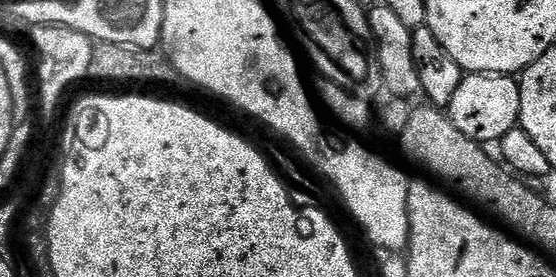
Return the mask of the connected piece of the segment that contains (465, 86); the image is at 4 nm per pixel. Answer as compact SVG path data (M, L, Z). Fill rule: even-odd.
M470 73L460 81L460 89L452 96L448 108L450 120L472 141L483 145L497 144L510 130L519 126L519 80L508 75L483 75Z

